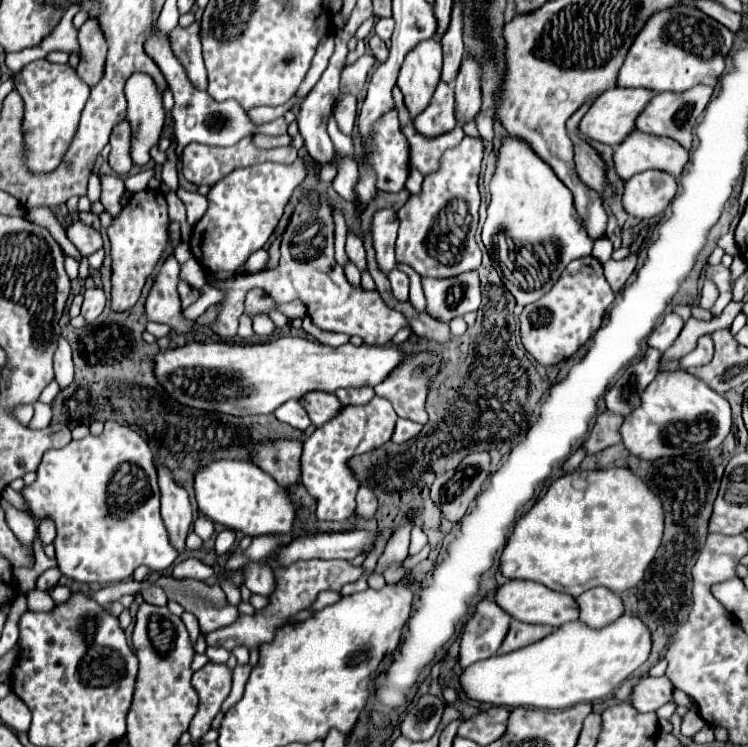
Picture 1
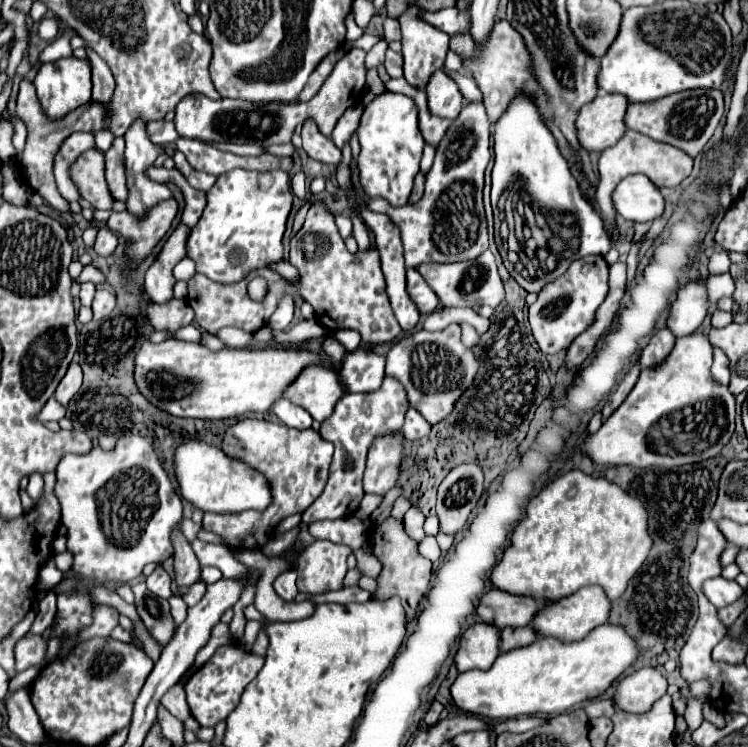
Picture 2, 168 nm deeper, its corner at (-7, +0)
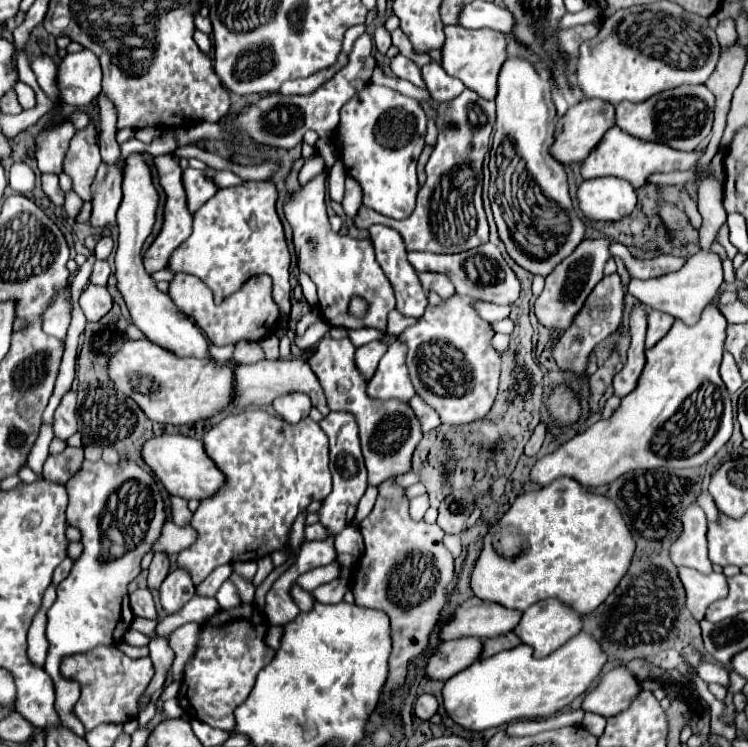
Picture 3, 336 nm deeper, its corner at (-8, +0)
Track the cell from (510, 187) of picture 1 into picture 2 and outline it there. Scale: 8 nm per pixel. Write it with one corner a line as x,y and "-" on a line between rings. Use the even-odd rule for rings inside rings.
517,93
515,99
509,103
507,111
501,115
501,119
495,123
495,165
493,165
491,172
491,206
494,215
494,241
498,250
503,254
503,263
513,278
519,281
521,287
525,287
527,291
539,291
543,285
546,285
555,279
556,275
563,274
567,265
565,263
567,258
563,258
557,268
550,273
546,273
543,277
522,277
521,273
515,269
515,265
507,260
507,249
504,249
503,241
500,235
500,225
502,219
500,218
500,210
498,202
507,189
509,183
515,181
523,181
527,193
531,195
533,203
537,203
543,209
553,209
553,211
573,211
577,213
579,219
579,229
581,229
581,245
579,251
576,253
576,259
585,257
585,255
607,255
607,251
613,247
603,223
599,219
599,215
593,211
593,207
583,199
575,177
569,171
569,163
563,157
563,153
559,151
557,139
553,137
553,133
549,131
549,127
545,125
545,117
539,111
539,105
535,101
535,97
531,93

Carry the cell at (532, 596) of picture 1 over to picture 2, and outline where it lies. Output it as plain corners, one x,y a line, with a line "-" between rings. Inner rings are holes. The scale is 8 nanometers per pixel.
499,589
487,591
475,609
477,619
485,621
497,629
503,627
525,627
531,623
533,615
543,607
545,603
525,597
515,597

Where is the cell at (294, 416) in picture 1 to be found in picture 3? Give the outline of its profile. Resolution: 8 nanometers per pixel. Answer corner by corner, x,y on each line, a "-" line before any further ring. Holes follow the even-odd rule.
292,393
292,395
284,395
284,397
276,397
272,407
282,419
286,419
292,425
300,423
302,419
306,419
310,415
310,399
304,393

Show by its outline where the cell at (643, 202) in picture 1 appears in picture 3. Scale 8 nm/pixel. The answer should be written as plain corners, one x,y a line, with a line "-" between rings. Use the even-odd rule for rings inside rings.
590,179
578,187
578,207
594,221
620,221
630,215
636,205
636,187
626,179

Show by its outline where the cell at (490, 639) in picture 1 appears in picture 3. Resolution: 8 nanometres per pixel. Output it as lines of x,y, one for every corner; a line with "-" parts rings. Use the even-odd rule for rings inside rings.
462,637
454,641
444,641
438,647
438,653
428,659
426,677
430,679
450,679
458,671
464,671
474,661
480,659
484,649
482,639
478,637

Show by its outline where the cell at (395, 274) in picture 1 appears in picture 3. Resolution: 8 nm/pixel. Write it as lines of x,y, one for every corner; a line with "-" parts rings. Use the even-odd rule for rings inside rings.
420,273
418,279
420,279
420,283
422,283
422,287
424,287
426,293
434,291
434,293
438,293
442,299
448,299
450,295
454,295
454,287
452,287
452,283
450,283
444,275

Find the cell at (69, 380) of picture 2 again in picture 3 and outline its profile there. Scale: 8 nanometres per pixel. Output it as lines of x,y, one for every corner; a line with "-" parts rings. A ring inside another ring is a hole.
70,389
56,413
54,413
54,435
60,439
68,439
72,433
76,433
76,391

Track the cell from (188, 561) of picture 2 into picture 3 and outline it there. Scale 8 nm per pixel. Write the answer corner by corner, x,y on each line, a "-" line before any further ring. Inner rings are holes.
174,569
160,587
160,603
168,613
178,613
194,597
194,583
186,569

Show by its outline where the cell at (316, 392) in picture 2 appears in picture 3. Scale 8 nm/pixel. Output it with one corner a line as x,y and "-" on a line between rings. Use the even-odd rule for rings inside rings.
262,359
254,365
242,365
236,369
236,389
238,391
236,391
234,407
230,411
240,411
240,409
248,409
248,407
266,409
266,407
270,407
272,399
298,391
298,393
306,393
312,399
312,407
316,407
322,415
330,413
324,389
320,385
320,381
316,379
314,371
310,369
308,361
304,361
304,359
276,359
276,361

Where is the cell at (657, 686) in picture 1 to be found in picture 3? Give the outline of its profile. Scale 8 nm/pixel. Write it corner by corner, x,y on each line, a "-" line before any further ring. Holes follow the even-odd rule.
616,667
602,675
598,687
586,695
582,709
604,717
614,717
626,711
640,691
642,687
636,675
628,667

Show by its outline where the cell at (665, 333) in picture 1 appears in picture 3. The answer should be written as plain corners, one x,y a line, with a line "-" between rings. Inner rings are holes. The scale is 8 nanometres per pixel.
702,241
702,249
696,255
692,255
684,263
682,269
678,269
674,273
668,273
668,275
662,275
662,277
646,279
646,281
632,277
630,285
628,285
628,293
634,295
638,301
642,301
650,309
668,313
674,319
684,321
686,325
694,325
700,319
706,305
710,305
718,297
720,285
722,285
723,281
722,259
716,253
710,251
708,241

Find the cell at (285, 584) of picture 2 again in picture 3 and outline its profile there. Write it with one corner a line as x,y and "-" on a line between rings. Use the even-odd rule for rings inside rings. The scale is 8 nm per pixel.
292,585
290,595
292,595
294,603
300,607
300,611
310,611
310,609
312,609
314,599
312,599
312,595
310,595
308,591
304,591
300,585

